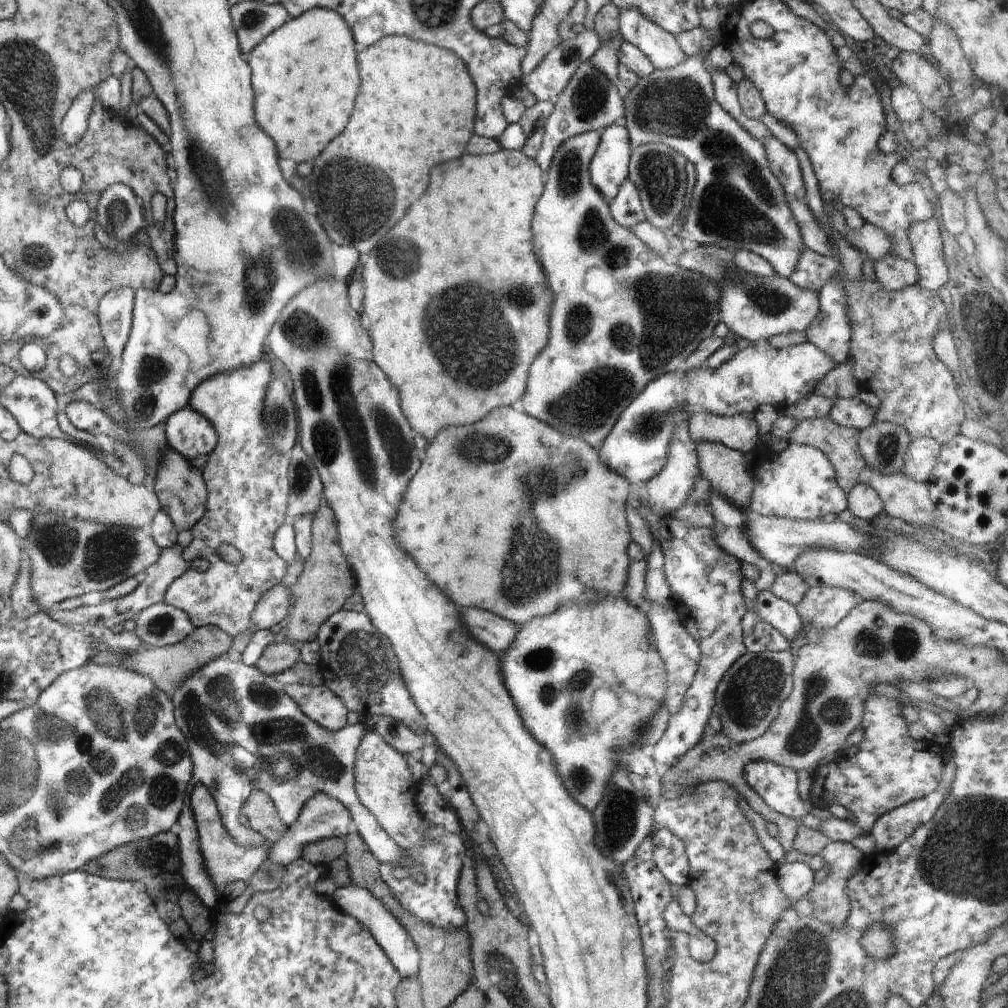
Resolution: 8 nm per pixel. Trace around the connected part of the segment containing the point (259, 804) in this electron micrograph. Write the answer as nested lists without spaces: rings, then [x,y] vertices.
[[[259,789],[250,792],[241,813],[248,818],[249,827],[270,843],[276,843],[278,835],[284,834],[287,829],[287,826],[280,822],[271,799]]]

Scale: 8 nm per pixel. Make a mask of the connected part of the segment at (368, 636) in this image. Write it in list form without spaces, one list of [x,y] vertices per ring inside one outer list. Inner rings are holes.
[[[341,609],[332,614],[320,626],[316,641],[320,646],[319,670],[323,684],[336,694],[348,711],[353,710],[363,715],[378,714],[396,718],[410,726],[419,734],[430,734],[418,708],[414,706],[406,684],[402,682],[402,674],[398,668],[398,660],[390,648],[386,638],[372,626],[365,613]]]

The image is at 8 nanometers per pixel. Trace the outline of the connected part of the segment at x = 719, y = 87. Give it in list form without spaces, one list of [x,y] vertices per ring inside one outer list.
[[[712,59],[705,60],[705,65],[709,68],[710,74],[712,74],[712,86],[714,86],[716,102],[732,118],[740,118],[743,111],[737,98],[737,84],[729,78],[725,70],[716,70]]]

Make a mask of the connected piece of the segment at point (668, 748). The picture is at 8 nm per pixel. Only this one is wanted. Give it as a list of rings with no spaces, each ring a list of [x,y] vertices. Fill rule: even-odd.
[[[670,516],[658,522],[658,530],[654,533],[654,539],[657,541],[665,558],[662,572],[666,576],[667,586],[670,586],[671,606],[676,609],[679,620],[686,628],[688,634],[690,634],[690,637],[694,638],[695,642],[698,642],[700,654],[702,654],[700,662],[698,662],[698,670],[694,674],[695,680],[686,690],[686,694],[682,698],[680,710],[670,716],[666,732],[662,734],[662,738],[654,745],[652,758],[656,765],[663,769],[674,766],[678,762],[678,758],[682,758],[688,750],[692,750],[704,738],[704,730],[706,730],[708,718],[714,711],[717,687],[720,685],[728,668],[733,666],[734,662],[737,662],[738,658],[741,658],[747,652],[743,644],[744,635],[741,626],[742,616],[747,612],[747,609],[741,594],[742,580],[745,580],[742,576],[741,563],[732,554],[727,554],[726,550],[722,550],[714,542],[716,536],[714,536],[712,529],[686,526],[684,522],[680,522],[680,520]]]

